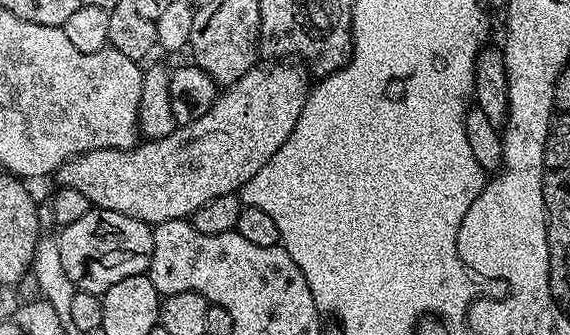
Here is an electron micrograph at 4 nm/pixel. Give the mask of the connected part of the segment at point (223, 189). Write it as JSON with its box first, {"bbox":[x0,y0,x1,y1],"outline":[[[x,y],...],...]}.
{"bbox":[57,60,309,224],"outline":[[[275,60],[270,64],[263,65],[267,66],[262,66],[262,64],[252,66],[248,74],[241,76],[241,80],[237,80],[232,86],[226,87],[219,97],[216,98],[213,108],[209,108],[209,112],[205,112],[205,116],[201,116],[201,120],[197,120],[193,124],[176,126],[175,131],[169,136],[140,141],[138,145],[130,150],[105,148],[104,150],[85,152],[75,158],[71,158],[64,166],[59,167],[57,171],[58,185],[65,188],[77,188],[77,192],[84,193],[86,198],[89,199],[92,207],[108,210],[109,212],[121,212],[121,216],[133,216],[133,220],[141,220],[148,224],[158,224],[168,222],[169,220],[177,220],[178,218],[190,219],[191,215],[197,212],[197,208],[209,204],[209,200],[217,200],[217,196],[225,196],[226,194],[242,191],[244,184],[249,180],[253,180],[253,176],[257,176],[257,172],[261,172],[261,168],[265,168],[268,160],[279,151],[281,144],[285,144],[285,140],[289,140],[297,120],[303,115],[303,109],[307,103],[307,95],[309,93],[309,85],[307,86],[309,74],[302,65],[296,64],[291,60]]]}

